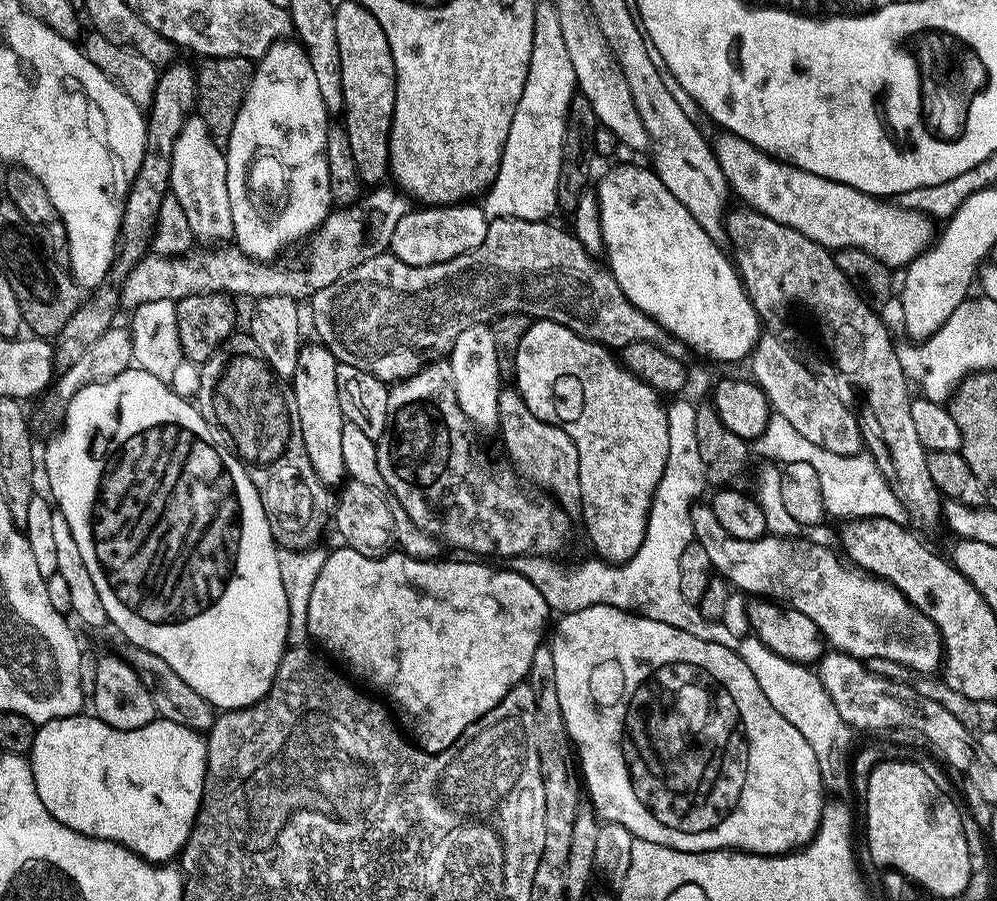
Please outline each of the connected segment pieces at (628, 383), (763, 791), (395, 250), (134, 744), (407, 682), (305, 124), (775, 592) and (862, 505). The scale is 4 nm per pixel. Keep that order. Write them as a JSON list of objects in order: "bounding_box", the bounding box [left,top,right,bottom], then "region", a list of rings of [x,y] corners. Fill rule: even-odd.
[{"bounding_box":[514,319,670,562],"region":[[[533,319],[529,329],[525,331],[521,338],[521,344],[514,350],[516,356],[516,381],[514,387],[519,392],[521,398],[526,402],[526,406],[538,418],[548,420],[552,424],[559,424],[570,434],[570,438],[578,446],[580,455],[580,493],[582,495],[583,507],[588,507],[588,526],[592,544],[597,548],[599,555],[612,562],[623,562],[628,560],[639,547],[642,546],[644,535],[648,533],[648,514],[652,510],[652,502],[656,495],[656,487],[659,480],[663,478],[663,471],[666,470],[667,452],[670,450],[670,430],[667,428],[668,409],[659,400],[662,400],[661,393],[652,388],[647,381],[636,376],[629,371],[619,359],[614,357],[613,349],[598,343],[597,340],[588,340],[585,336],[579,336],[574,330],[570,330],[564,324],[559,324],[557,320]]]},{"bounding_box":[550,605,826,856],"region":[[[588,605],[585,609],[563,613],[559,620],[556,633],[550,636],[558,706],[568,739],[578,753],[579,767],[586,768],[585,779],[592,782],[599,804],[608,804],[604,808],[605,821],[625,824],[641,840],[652,840],[683,852],[743,850],[759,856],[783,855],[804,847],[816,835],[826,803],[818,758],[802,733],[770,706],[758,678],[736,648],[706,642],[666,622],[612,605]],[[684,664],[708,668],[712,672],[712,676],[704,676],[708,684],[712,680],[716,684],[728,684],[728,696],[724,696],[724,688],[716,688],[712,696],[704,696],[708,700],[704,704],[708,720],[704,724],[688,724],[688,728],[700,728],[708,740],[728,740],[728,752],[720,752],[720,756],[732,756],[732,760],[692,760],[696,752],[692,752],[692,744],[684,744],[684,752],[680,752],[684,760],[676,760],[676,764],[688,776],[676,784],[676,780],[664,780],[664,760],[660,756],[664,756],[664,720],[672,720],[672,688],[680,688],[680,668]],[[652,672],[656,672],[656,680],[664,688],[652,688]],[[652,700],[660,700],[656,704],[656,716],[652,716]]]},{"bounding_box":[391,202,490,266],"region":[[[461,202],[447,206],[420,206],[417,212],[416,209],[409,210],[406,218],[402,218],[394,229],[391,255],[410,266],[430,266],[458,258],[458,254],[466,254],[482,246],[490,221],[483,207],[476,205],[475,208],[474,205],[472,202]]]},{"bounding_box":[30,714,208,865],"region":[[[77,714],[39,725],[30,763],[38,798],[58,822],[99,840],[114,840],[152,863],[163,865],[181,855],[200,803],[208,769],[208,741],[197,729],[179,719],[151,720],[141,728],[115,728],[95,714]]]},{"bounding_box":[309,546,550,752],"region":[[[341,546],[337,552],[334,550],[328,552],[326,562],[318,573],[318,579],[314,582],[314,590],[310,593],[309,637],[313,641],[316,639],[321,644],[319,647],[329,657],[337,656],[341,660],[339,663],[353,677],[365,676],[377,688],[375,691],[381,697],[389,696],[408,715],[409,729],[407,728],[407,731],[410,733],[411,739],[425,752],[446,751],[471,724],[475,724],[487,712],[494,710],[498,706],[498,702],[502,702],[502,698],[506,698],[508,691],[515,684],[521,683],[531,673],[534,650],[538,650],[538,646],[545,639],[544,627],[548,624],[548,616],[550,617],[546,598],[539,592],[538,587],[534,586],[533,582],[524,577],[522,573],[513,571],[508,566],[506,568],[491,568],[488,565],[491,563],[481,562],[476,558],[460,559],[464,560],[416,559],[405,555],[400,550],[393,550],[386,556],[367,556],[366,554],[358,554],[358,550],[353,548]]]},{"bounding_box":[224,38,334,262],"region":[[[285,38],[278,41],[274,46],[270,46],[270,50],[266,50],[266,54],[260,57],[255,65],[248,93],[238,110],[238,118],[234,118],[234,130],[230,130],[230,138],[224,154],[226,158],[226,190],[230,190],[234,244],[235,247],[241,248],[252,259],[261,262],[275,261],[279,257],[276,255],[283,248],[307,241],[312,233],[317,232],[322,226],[322,222],[327,218],[328,213],[333,211],[334,201],[330,194],[330,170],[328,169],[328,159],[324,153],[328,145],[328,129],[330,127],[328,119],[330,119],[330,113],[328,107],[322,102],[322,94],[318,91],[318,77],[314,75],[314,66],[310,66],[310,58],[304,53],[303,44],[295,39]]]},{"bounding_box":[698,518,944,672],"region":[[[708,518],[708,521],[704,525],[699,525],[698,536],[704,545],[706,554],[710,554],[710,560],[712,562],[713,569],[721,577],[730,583],[733,589],[738,590],[741,588],[744,592],[753,592],[753,597],[768,597],[776,602],[783,602],[785,605],[797,608],[802,614],[806,614],[818,627],[820,627],[820,634],[824,637],[825,641],[833,649],[841,652],[849,652],[850,655],[857,658],[865,658],[864,656],[885,656],[888,660],[893,660],[896,664],[901,664],[904,668],[913,668],[916,672],[932,672],[941,667],[944,659],[944,641],[940,639],[940,630],[931,618],[926,615],[921,609],[917,608],[915,604],[911,604],[904,593],[900,592],[892,583],[887,580],[881,580],[878,576],[873,576],[859,567],[853,566],[851,563],[839,560],[830,549],[824,544],[811,544],[810,541],[804,540],[805,538],[789,538],[786,536],[773,536],[771,534],[765,534],[759,536],[756,540],[743,540],[742,538],[734,538],[729,532],[722,527],[715,518]]]},{"bounding_box":[754,415,909,520],"region":[[[773,415],[764,433],[754,441],[754,452],[762,458],[771,458],[776,462],[789,464],[790,462],[810,462],[820,479],[820,493],[824,499],[824,509],[829,517],[848,516],[844,518],[867,518],[881,516],[887,520],[909,519],[907,508],[894,494],[882,470],[877,466],[875,459],[868,454],[853,456],[839,456],[802,436],[786,420]],[[865,455],[865,456],[864,456]]]}]

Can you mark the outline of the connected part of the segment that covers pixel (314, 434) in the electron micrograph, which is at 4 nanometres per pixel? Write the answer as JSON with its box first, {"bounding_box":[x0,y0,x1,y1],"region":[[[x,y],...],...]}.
{"bounding_box":[290,343,347,486],"region":[[[305,343],[298,354],[297,369],[294,370],[290,379],[292,393],[298,402],[298,418],[302,426],[302,438],[306,442],[306,454],[310,454],[310,462],[318,478],[329,486],[343,485],[347,473],[342,454],[342,432],[345,419],[338,396],[337,363],[335,354],[324,344]]]}

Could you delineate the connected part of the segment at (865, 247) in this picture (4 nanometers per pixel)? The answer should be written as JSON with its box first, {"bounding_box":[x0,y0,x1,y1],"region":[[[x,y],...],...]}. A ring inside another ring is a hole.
{"bounding_box":[720,134,938,270],"region":[[[724,134],[722,146],[724,148],[734,146],[734,164],[720,164],[731,191],[735,195],[737,192],[744,199],[741,201],[745,205],[774,218],[776,222],[782,222],[786,226],[806,234],[824,248],[829,250],[837,250],[836,248],[840,248],[839,250],[859,250],[870,254],[876,260],[881,260],[883,264],[888,265],[893,270],[900,270],[927,252],[937,239],[938,228],[932,225],[935,224],[933,217],[927,216],[925,212],[902,208],[899,203],[889,202],[879,196],[871,196],[857,188],[851,188],[845,184],[822,178],[818,174],[810,174],[806,170],[795,168],[792,164],[769,156],[767,152],[754,147],[748,140],[744,140],[740,136]],[[748,158],[752,164],[750,172],[736,172],[738,168],[744,166],[744,162]]]}

